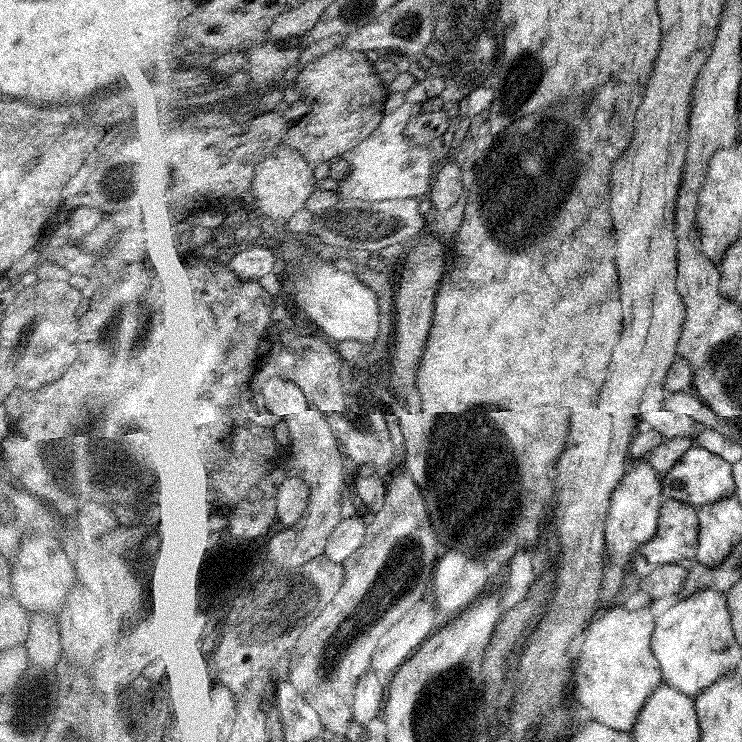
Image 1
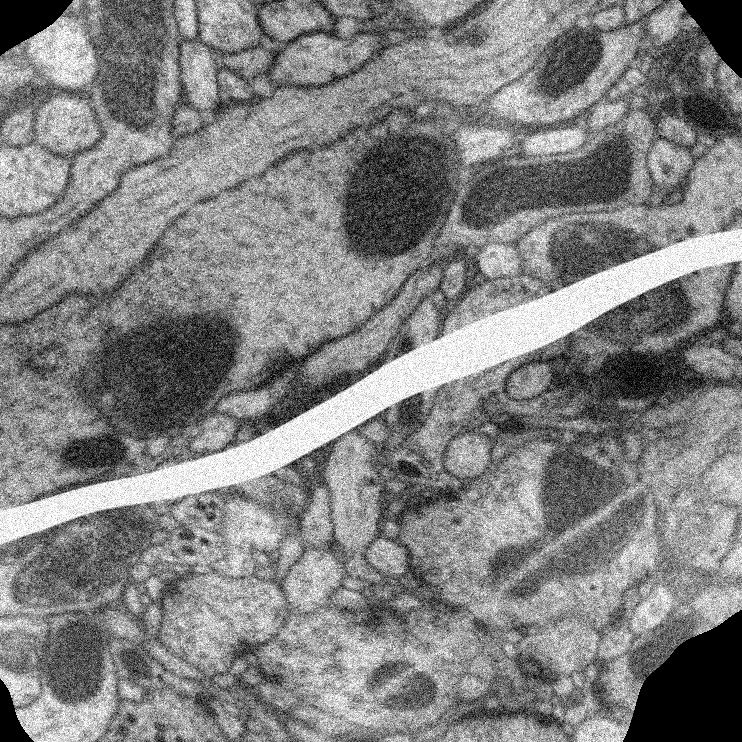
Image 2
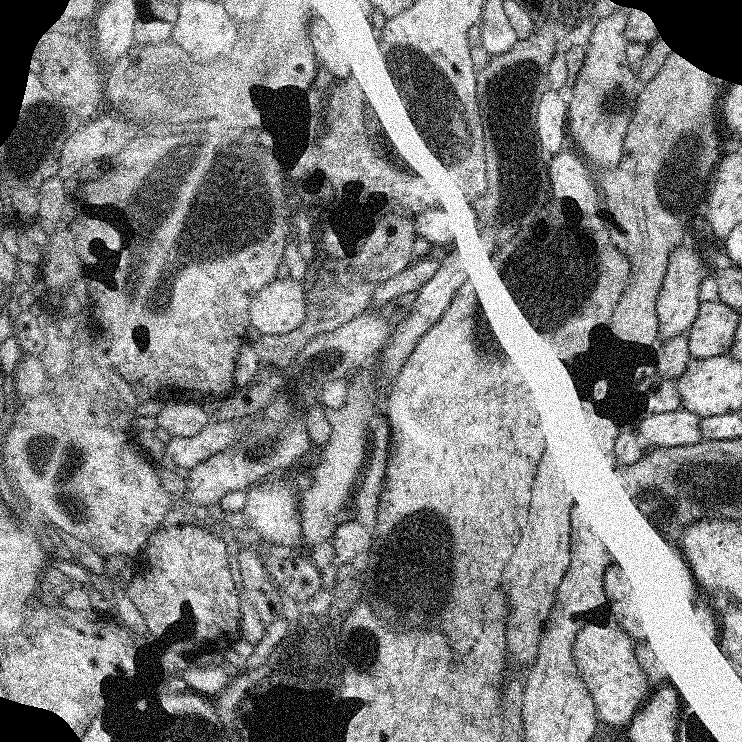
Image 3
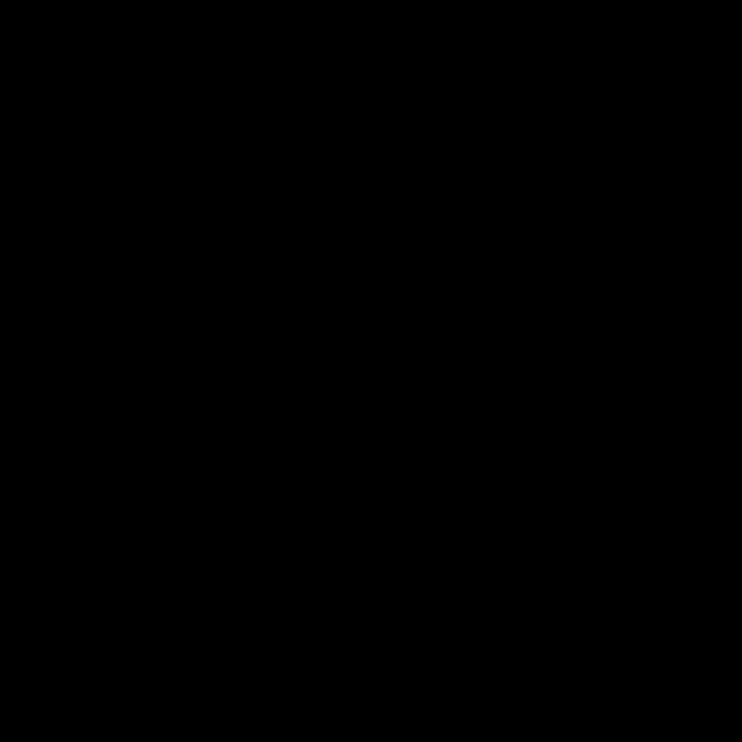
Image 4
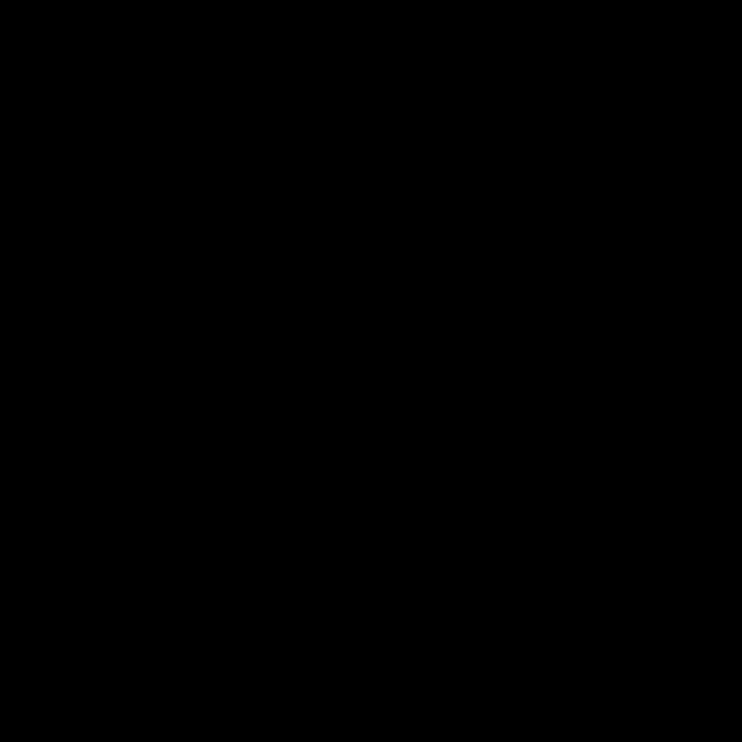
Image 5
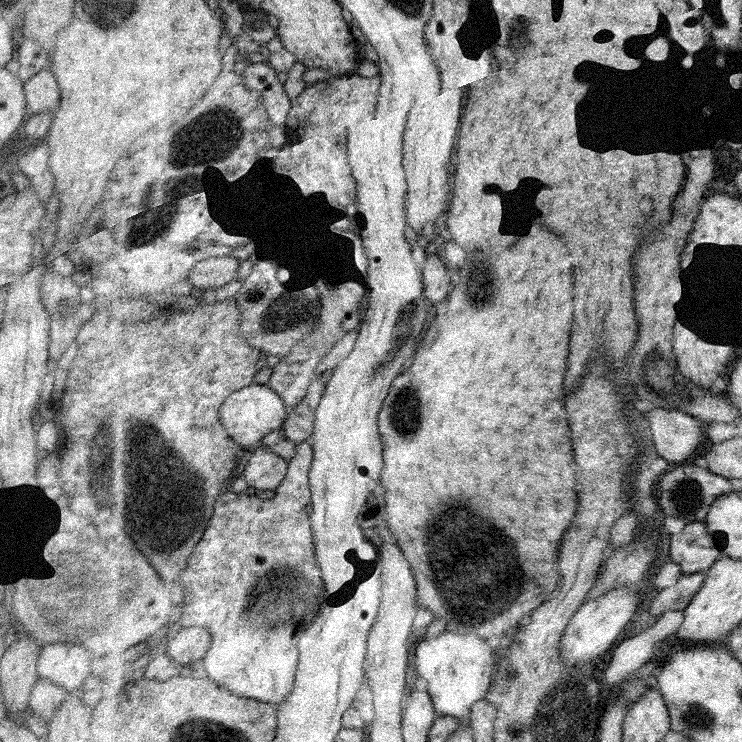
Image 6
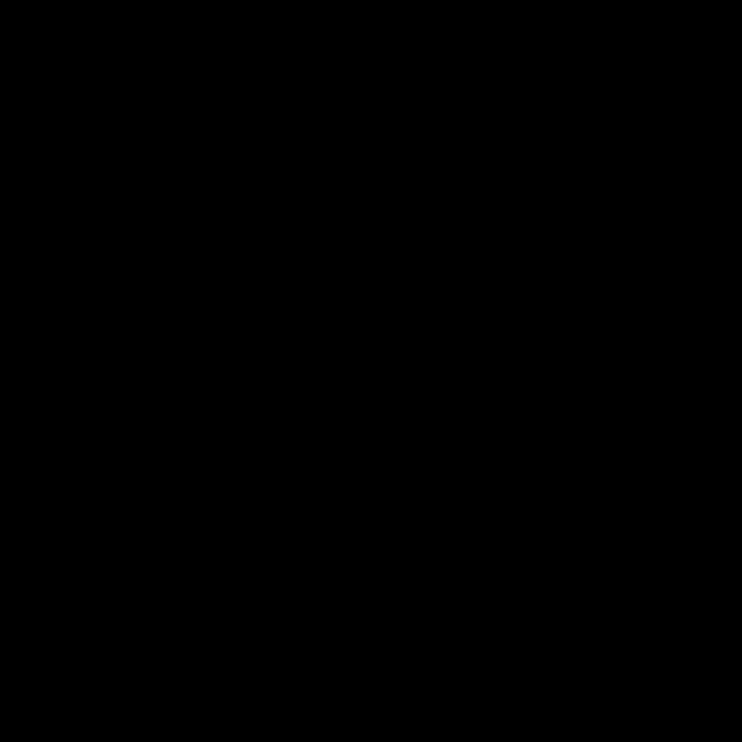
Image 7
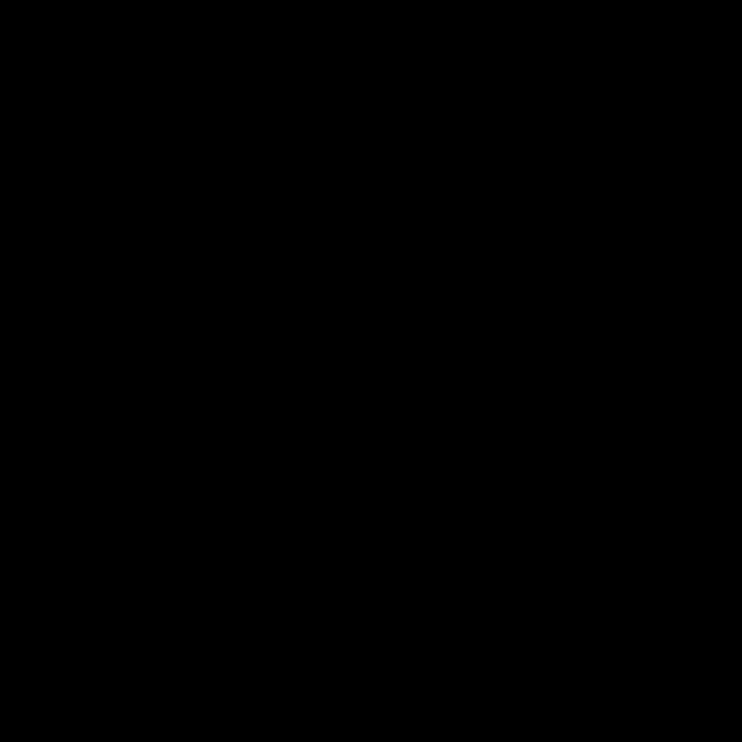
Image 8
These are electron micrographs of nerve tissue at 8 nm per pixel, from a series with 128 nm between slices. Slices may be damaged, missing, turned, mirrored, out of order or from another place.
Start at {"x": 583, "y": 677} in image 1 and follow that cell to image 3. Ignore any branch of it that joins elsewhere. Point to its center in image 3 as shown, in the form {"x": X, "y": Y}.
{"x": 740, "y": 184}

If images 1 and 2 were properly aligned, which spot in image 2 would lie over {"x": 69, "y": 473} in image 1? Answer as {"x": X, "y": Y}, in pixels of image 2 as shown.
{"x": 617, "y": 515}

